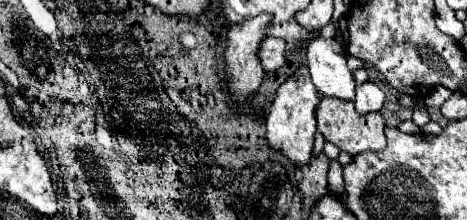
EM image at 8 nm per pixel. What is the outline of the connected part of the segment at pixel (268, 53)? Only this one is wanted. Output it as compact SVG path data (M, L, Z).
M267 38L261 46L261 62L265 72L275 72L287 64L287 42L283 38Z

